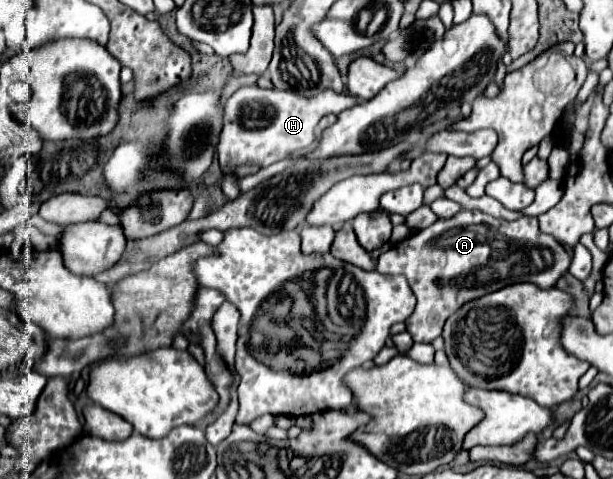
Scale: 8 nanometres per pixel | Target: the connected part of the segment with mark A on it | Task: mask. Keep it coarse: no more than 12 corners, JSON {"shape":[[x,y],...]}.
{"shape":[[537,217],[439,219],[381,253],[417,297],[407,331],[439,337],[467,301],[551,289],[569,251]]}

